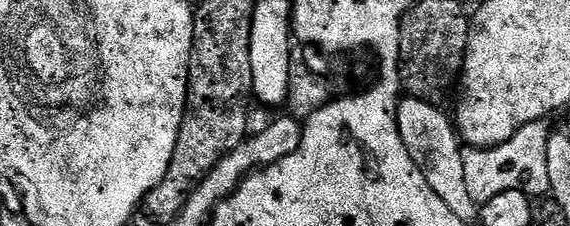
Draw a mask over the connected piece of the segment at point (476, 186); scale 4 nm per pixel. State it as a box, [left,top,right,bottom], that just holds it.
[464,121,553,204]

